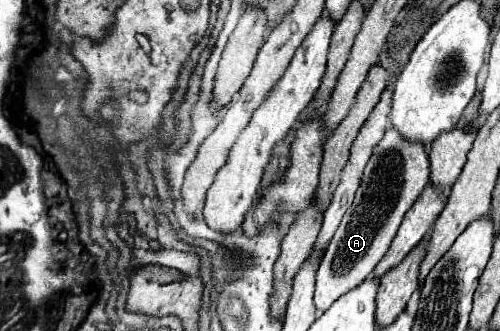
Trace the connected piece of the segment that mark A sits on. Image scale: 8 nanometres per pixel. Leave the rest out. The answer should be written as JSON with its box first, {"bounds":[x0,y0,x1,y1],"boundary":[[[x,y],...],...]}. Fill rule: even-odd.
{"bounds":[314,129,430,311],"boundary":[[[386,129],[382,143],[374,147],[374,153],[364,169],[356,199],[346,211],[318,267],[314,291],[314,305],[318,311],[326,311],[340,295],[348,293],[352,287],[358,287],[374,271],[378,261],[388,251],[406,211],[428,183],[430,159],[426,147],[422,143],[408,143],[408,139],[400,139],[396,129]]]}

